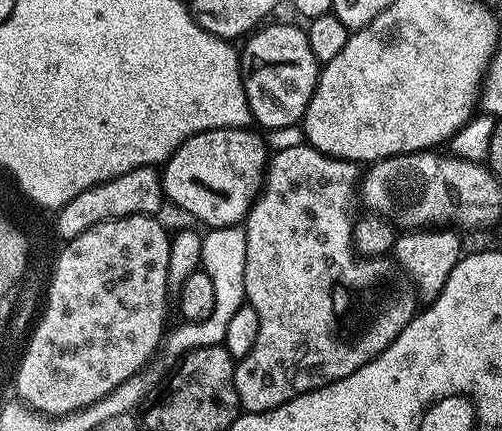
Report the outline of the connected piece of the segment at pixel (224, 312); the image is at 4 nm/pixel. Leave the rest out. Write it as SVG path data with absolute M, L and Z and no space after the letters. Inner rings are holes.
M242 225L233 227L216 227L207 230L202 235L203 255L201 270L212 277L212 290L216 293L216 309L212 309L212 317L199 323L179 322L174 332L171 330L164 343L164 351L175 357L181 357L197 347L217 347L225 344L228 333L228 321L232 321L232 313L246 303L246 290L244 289L244 261L248 253L246 228Z

